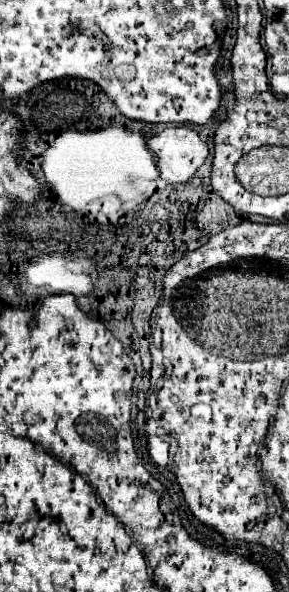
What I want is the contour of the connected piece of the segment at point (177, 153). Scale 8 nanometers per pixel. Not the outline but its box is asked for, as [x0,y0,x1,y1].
[148,125,208,183]

